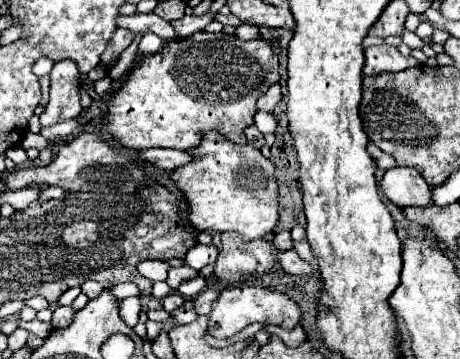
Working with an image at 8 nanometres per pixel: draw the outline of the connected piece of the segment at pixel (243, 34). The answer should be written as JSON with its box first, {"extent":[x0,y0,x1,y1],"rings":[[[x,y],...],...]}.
{"extent":[236,24,262,40],"rings":[[[242,24],[242,26],[238,26],[236,34],[238,34],[242,40],[254,40],[254,38],[262,38],[260,30],[258,30],[256,26],[248,26],[248,24]]]}

